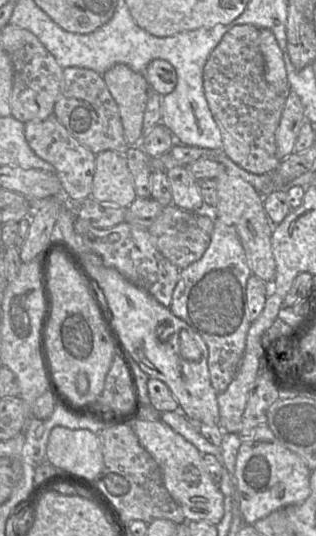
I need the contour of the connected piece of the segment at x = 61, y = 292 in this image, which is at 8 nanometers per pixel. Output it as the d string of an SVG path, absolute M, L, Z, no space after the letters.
M58 251L49 260L48 285L52 311L46 330L46 345L54 379L75 405L84 409L98 409L100 407L95 401L104 389L115 355L119 357L114 337L87 283Z

